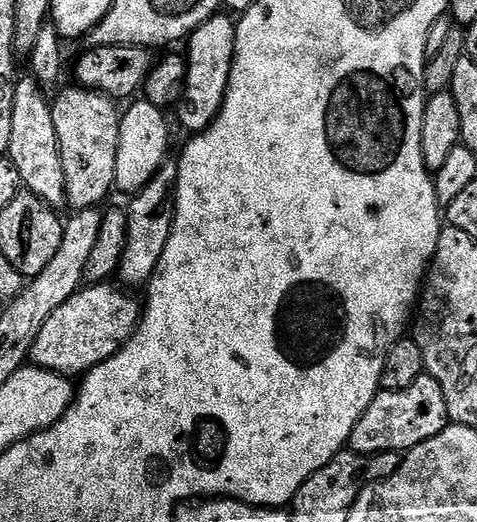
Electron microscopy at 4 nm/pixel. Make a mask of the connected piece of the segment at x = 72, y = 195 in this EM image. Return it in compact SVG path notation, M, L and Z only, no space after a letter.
M73 87L62 88L52 100L52 126L56 126L60 162L64 166L66 204L74 210L98 208L107 203L106 195L114 188L116 150L120 140L120 108L102 92Z

